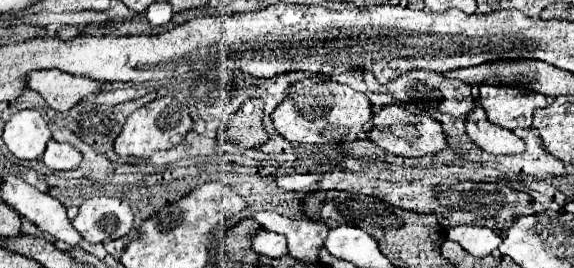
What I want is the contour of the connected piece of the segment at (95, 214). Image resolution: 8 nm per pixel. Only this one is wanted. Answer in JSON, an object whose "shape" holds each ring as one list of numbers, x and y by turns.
{"shape":[[92,197,78,207,72,227,88,243,104,243,120,239,132,229,132,209,116,197]]}

